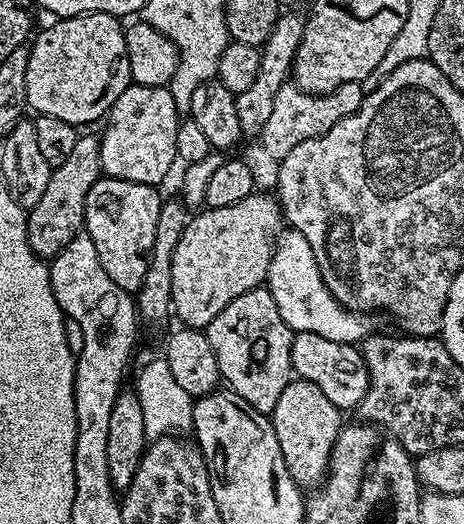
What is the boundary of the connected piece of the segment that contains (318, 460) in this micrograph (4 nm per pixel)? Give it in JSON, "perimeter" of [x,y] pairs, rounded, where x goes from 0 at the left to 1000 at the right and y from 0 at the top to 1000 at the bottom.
{"perimeter":[[[651,719],[623,729],[608,756],[599,756],[599,771],[582,792],[586,823],[599,832],[599,855],[608,855],[616,893],[642,924],[672,920],[685,905],[700,903],[737,811],[733,798],[735,782],[703,763],[694,740],[685,740],[685,733],[668,733]]]}

